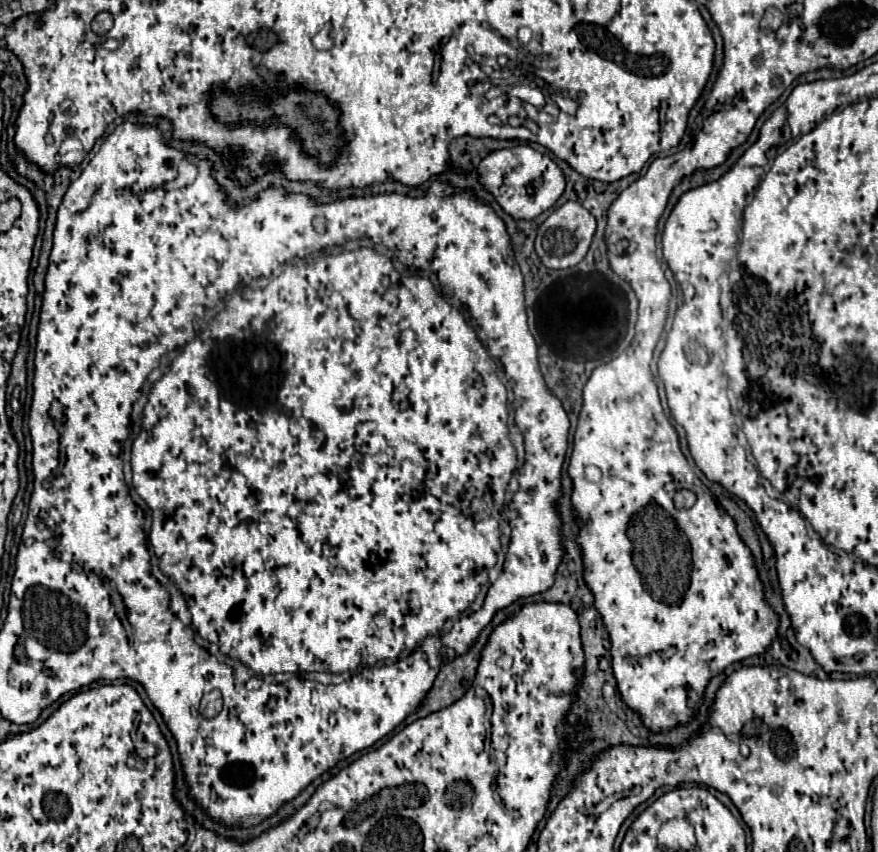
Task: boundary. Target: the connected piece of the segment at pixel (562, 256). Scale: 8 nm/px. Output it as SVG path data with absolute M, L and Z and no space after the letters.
M567 202L561 208L557 208L541 226L535 238L535 250L541 258L541 262L547 268L571 268L579 264L593 240L595 234L595 218L589 210L585 210L579 202Z

